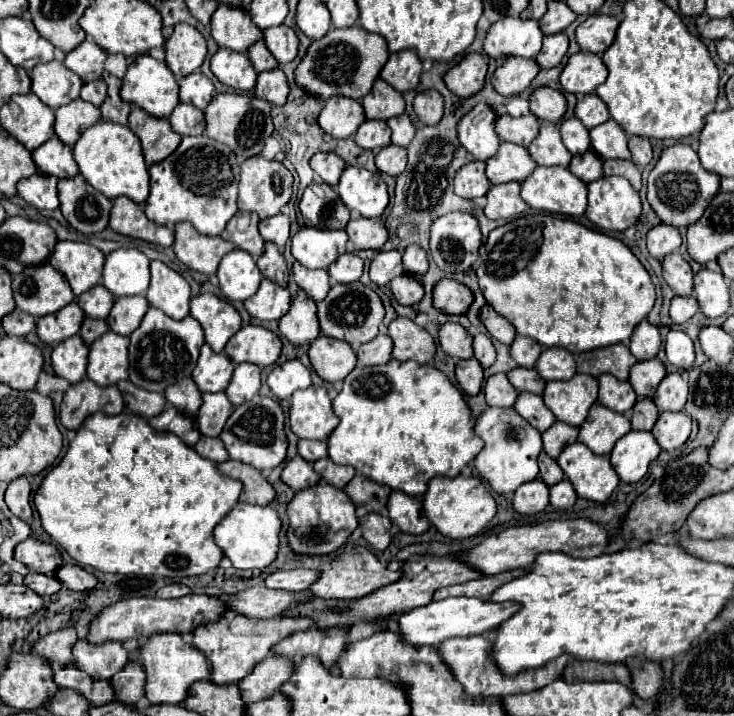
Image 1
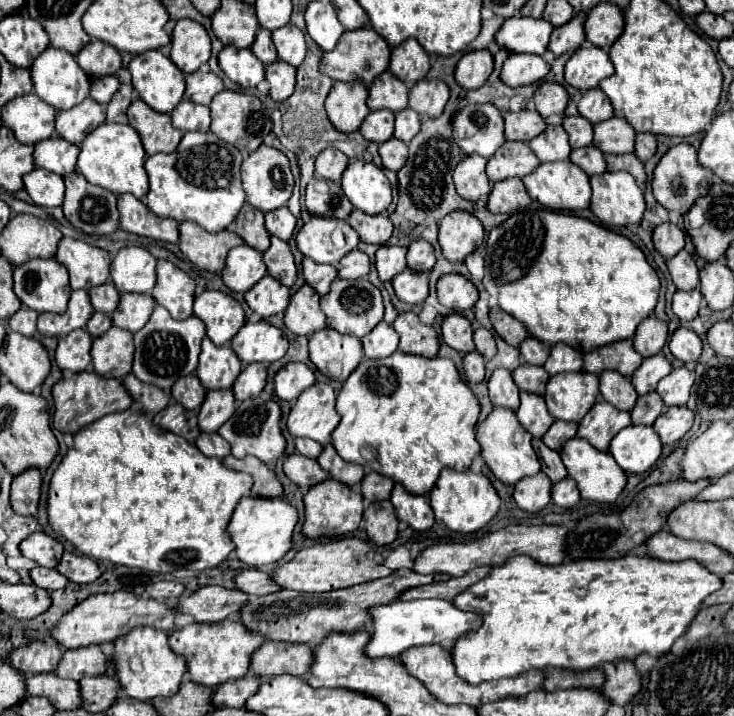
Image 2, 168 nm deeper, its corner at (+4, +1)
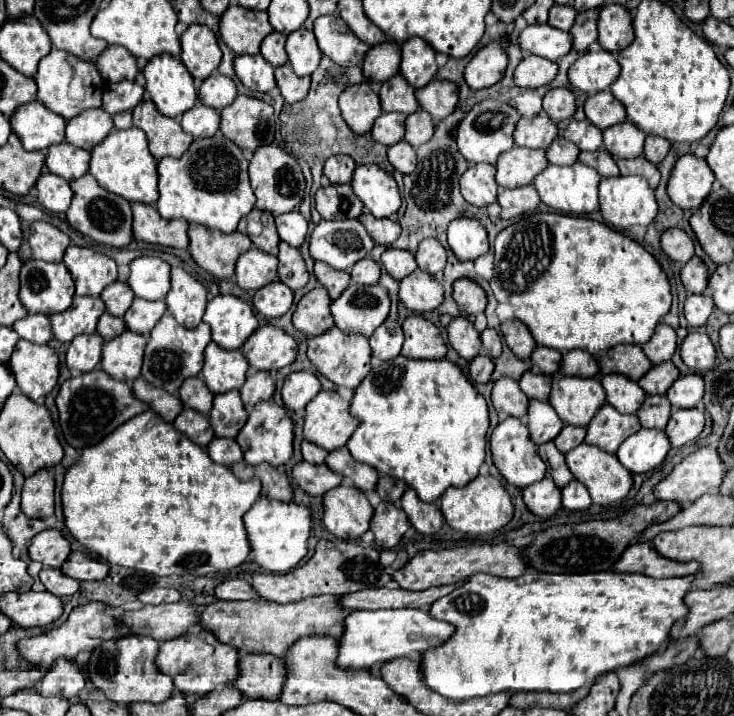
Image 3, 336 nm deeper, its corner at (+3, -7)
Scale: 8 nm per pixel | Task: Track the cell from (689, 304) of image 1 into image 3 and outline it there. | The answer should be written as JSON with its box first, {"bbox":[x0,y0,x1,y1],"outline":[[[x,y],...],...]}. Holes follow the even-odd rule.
{"bbox":[685,293,715,327],"outline":[[[709,293],[689,295],[685,301],[685,317],[687,317],[689,325],[693,325],[693,327],[705,325],[713,307],[715,307],[715,303],[713,303],[713,297]]]}

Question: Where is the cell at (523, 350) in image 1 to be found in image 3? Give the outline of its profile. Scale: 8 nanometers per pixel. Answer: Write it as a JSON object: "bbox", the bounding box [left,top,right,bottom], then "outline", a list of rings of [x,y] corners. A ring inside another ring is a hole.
{"bbox":[531,347,563,369],"outline":[[[537,347],[531,355],[533,369],[561,369],[563,353],[549,349],[549,347]]]}

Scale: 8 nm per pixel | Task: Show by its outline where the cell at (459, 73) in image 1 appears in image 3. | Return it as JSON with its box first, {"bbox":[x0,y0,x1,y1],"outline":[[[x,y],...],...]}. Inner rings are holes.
{"bbox":[465,41,509,89],"outline":[[[493,41],[481,47],[465,69],[467,85],[471,89],[483,89],[483,87],[495,85],[497,81],[503,79],[507,63],[509,63],[507,51],[503,49],[501,43]]]}

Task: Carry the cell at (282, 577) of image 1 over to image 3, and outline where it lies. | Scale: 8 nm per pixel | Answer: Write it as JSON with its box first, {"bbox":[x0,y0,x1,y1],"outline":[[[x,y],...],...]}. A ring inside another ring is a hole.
{"bbox":[215,579,255,601],"outline":[[[229,579],[215,587],[215,597],[227,599],[227,601],[243,601],[243,599],[253,599],[255,591],[243,579]]]}

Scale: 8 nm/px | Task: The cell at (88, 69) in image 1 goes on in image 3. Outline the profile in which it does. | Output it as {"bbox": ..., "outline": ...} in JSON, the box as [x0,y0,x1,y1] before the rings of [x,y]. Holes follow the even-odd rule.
{"bbox":[95,45,139,83],"outline":[[[111,45],[103,51],[103,55],[99,55],[99,59],[95,61],[99,67],[99,73],[103,75],[105,81],[113,83],[113,81],[133,81],[139,73],[137,67],[137,59],[121,45]]]}

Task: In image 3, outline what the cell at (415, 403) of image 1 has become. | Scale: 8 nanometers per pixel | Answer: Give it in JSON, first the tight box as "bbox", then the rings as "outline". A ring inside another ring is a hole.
{"bbox":[347,355,489,503],"outline":[[[397,355],[391,361],[375,361],[373,369],[355,391],[351,413],[363,421],[347,441],[347,449],[351,451],[353,459],[375,467],[383,475],[403,479],[417,491],[419,499],[427,503],[435,503],[449,487],[465,487],[479,475],[479,467],[485,461],[489,429],[487,403],[483,395],[467,381],[461,367],[449,359],[415,361]]]}

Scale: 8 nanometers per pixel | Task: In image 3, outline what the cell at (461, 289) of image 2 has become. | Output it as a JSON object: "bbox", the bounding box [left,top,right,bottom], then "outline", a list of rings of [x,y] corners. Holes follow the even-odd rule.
{"bbox":[453,279,487,315],"outline":[[[457,279],[453,283],[453,299],[457,301],[459,309],[467,315],[475,315],[479,311],[485,311],[487,307],[487,295],[481,289],[479,283],[471,279]]]}

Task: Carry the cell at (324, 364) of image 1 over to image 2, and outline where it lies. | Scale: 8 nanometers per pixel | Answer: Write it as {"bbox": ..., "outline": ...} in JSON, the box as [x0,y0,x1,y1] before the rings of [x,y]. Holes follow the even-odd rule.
{"bbox":[310,329,362,381],"outline":[[[322,329],[310,335],[310,361],[328,379],[346,381],[362,359],[362,345],[352,335]]]}

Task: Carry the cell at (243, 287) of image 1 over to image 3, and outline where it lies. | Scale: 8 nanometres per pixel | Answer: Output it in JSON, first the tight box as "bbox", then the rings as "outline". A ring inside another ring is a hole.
{"bbox":[235,249,277,291],"outline":[[[249,249],[237,261],[235,275],[237,283],[245,291],[261,289],[263,285],[271,283],[277,277],[277,257],[263,253],[259,249]]]}

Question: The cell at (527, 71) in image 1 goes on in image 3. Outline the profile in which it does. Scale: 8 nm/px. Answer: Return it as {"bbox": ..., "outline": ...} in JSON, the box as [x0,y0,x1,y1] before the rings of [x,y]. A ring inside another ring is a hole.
{"bbox":[515,55,559,89],"outline":[[[525,55],[525,59],[515,69],[515,83],[519,87],[537,89],[551,83],[557,77],[557,71],[559,71],[559,65],[555,61],[549,61],[545,57]]]}

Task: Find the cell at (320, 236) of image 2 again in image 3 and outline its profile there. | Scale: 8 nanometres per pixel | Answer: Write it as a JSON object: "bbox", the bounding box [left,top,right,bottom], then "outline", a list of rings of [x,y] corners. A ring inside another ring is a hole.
{"bbox":[309,219,375,271],"outline":[[[359,219],[319,221],[309,241],[309,253],[315,261],[325,261],[331,263],[331,267],[347,271],[375,247],[375,241]]]}

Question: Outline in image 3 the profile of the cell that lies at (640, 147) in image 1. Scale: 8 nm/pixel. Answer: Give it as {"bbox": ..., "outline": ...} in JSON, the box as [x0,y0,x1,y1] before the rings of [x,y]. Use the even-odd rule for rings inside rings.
{"bbox":[645,135,671,165],"outline":[[[647,135],[647,139],[645,139],[645,157],[651,163],[659,165],[665,159],[665,155],[669,153],[669,149],[671,149],[671,143],[667,139],[663,139],[659,135]]]}

